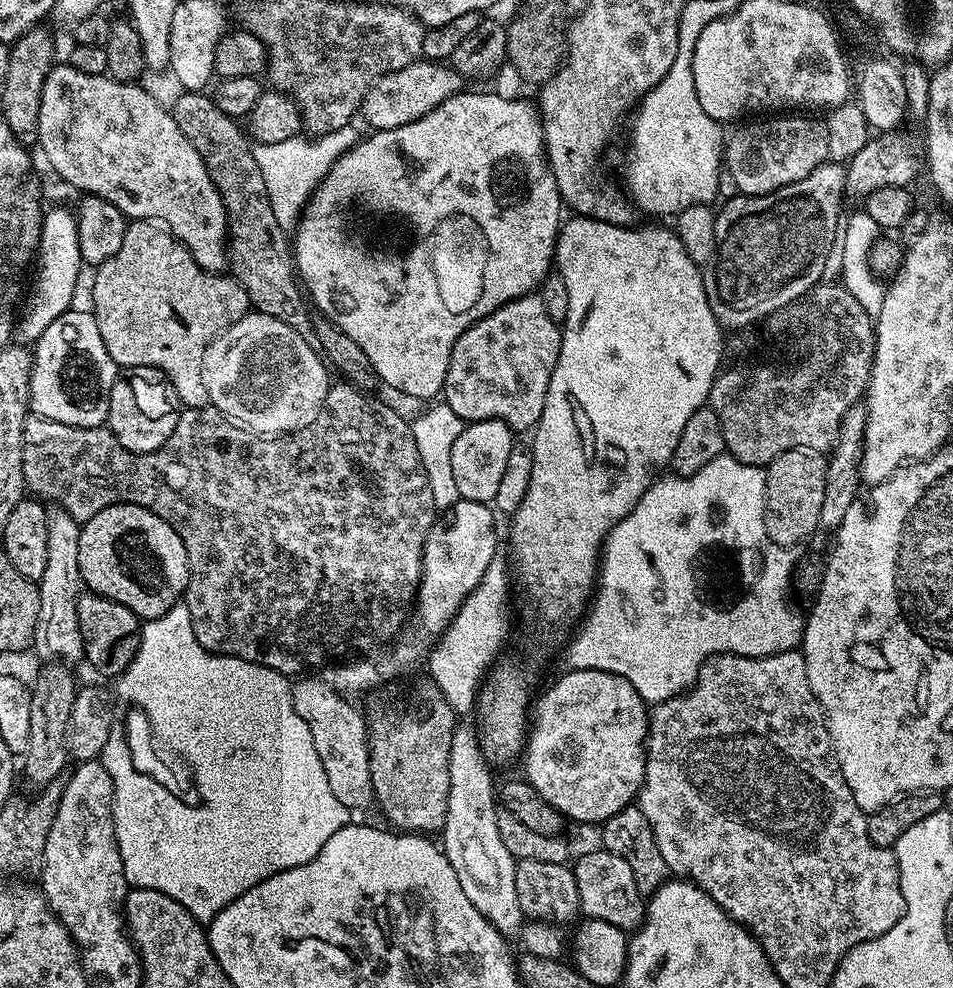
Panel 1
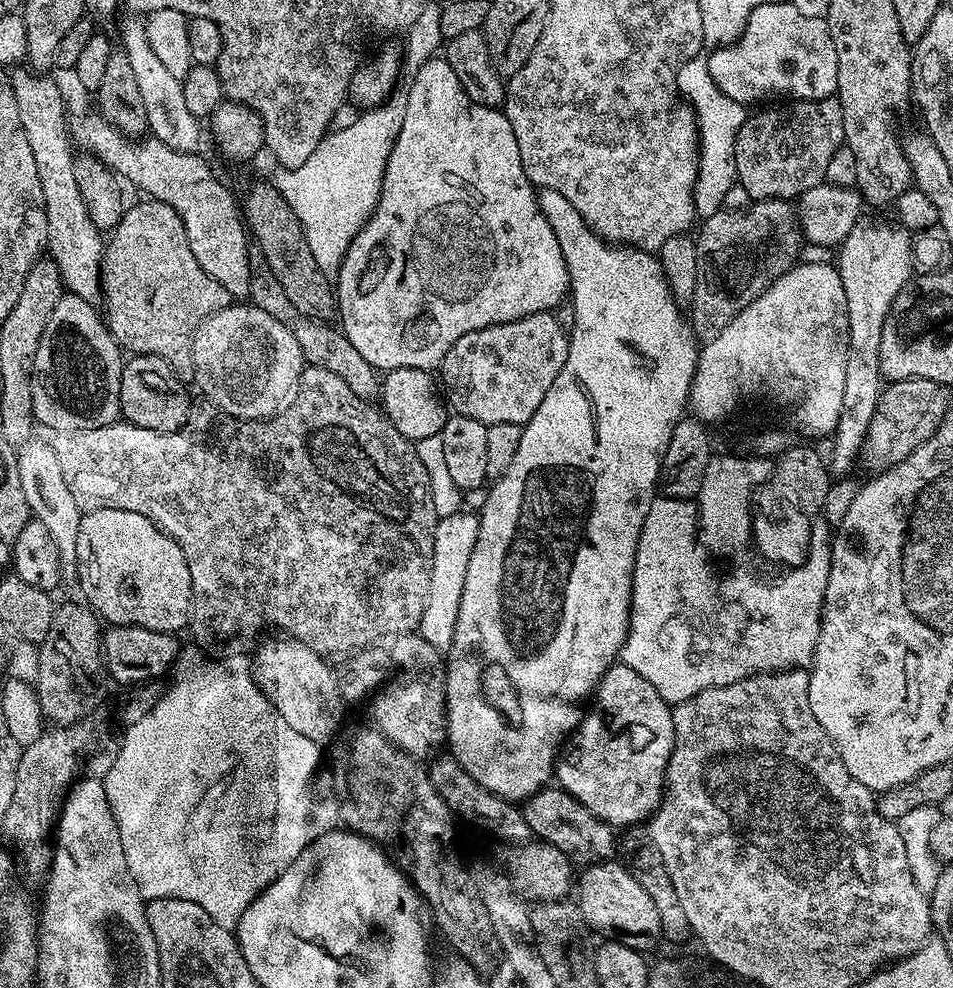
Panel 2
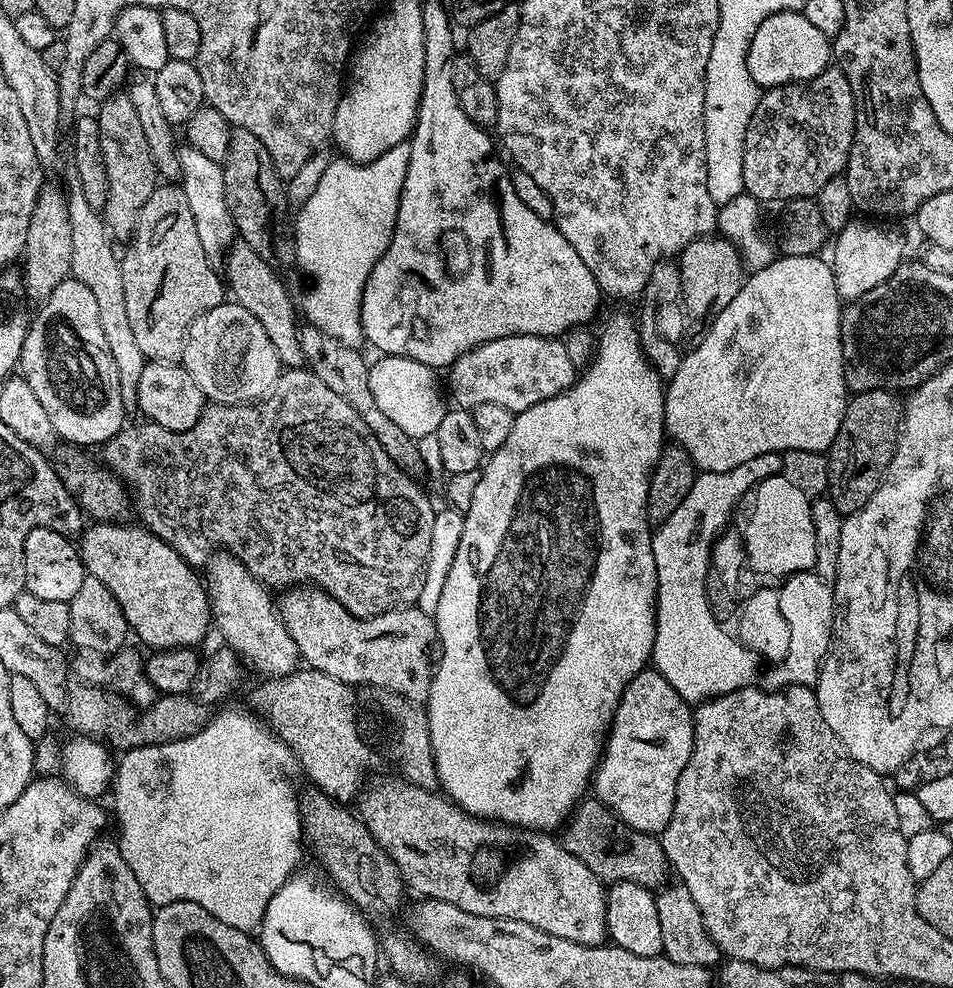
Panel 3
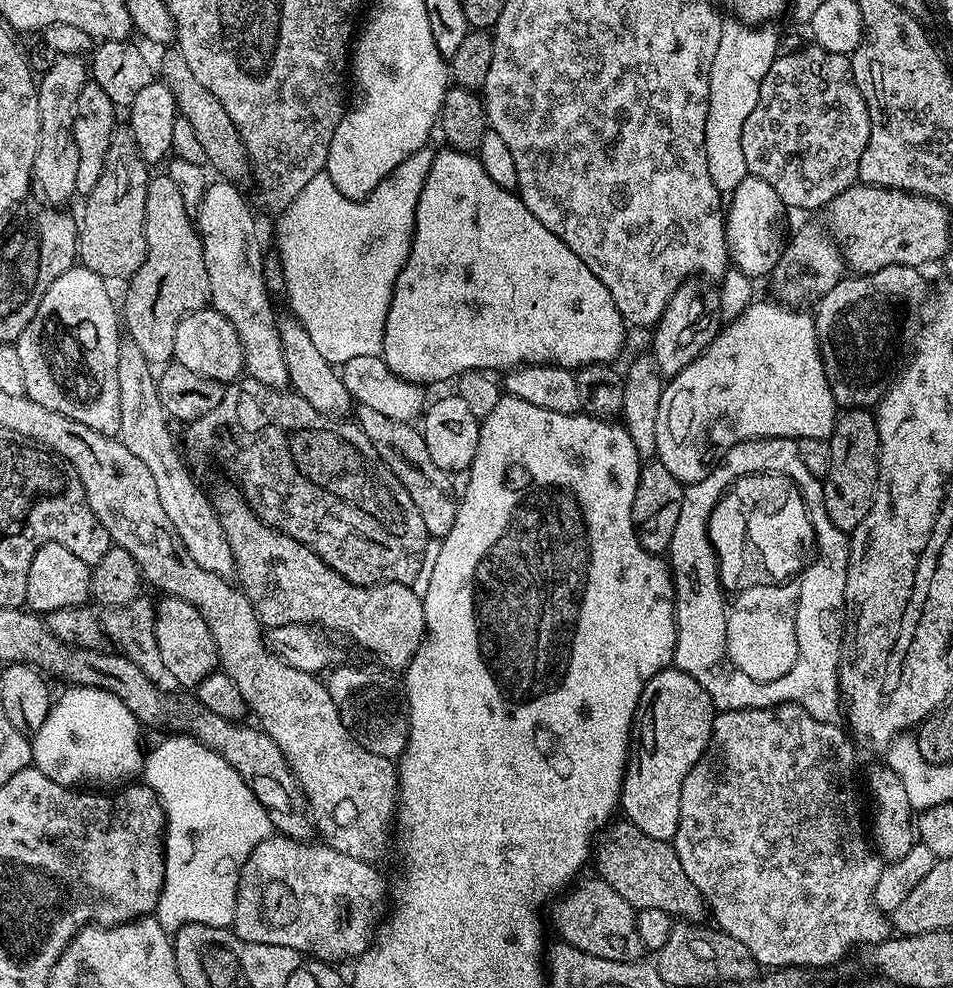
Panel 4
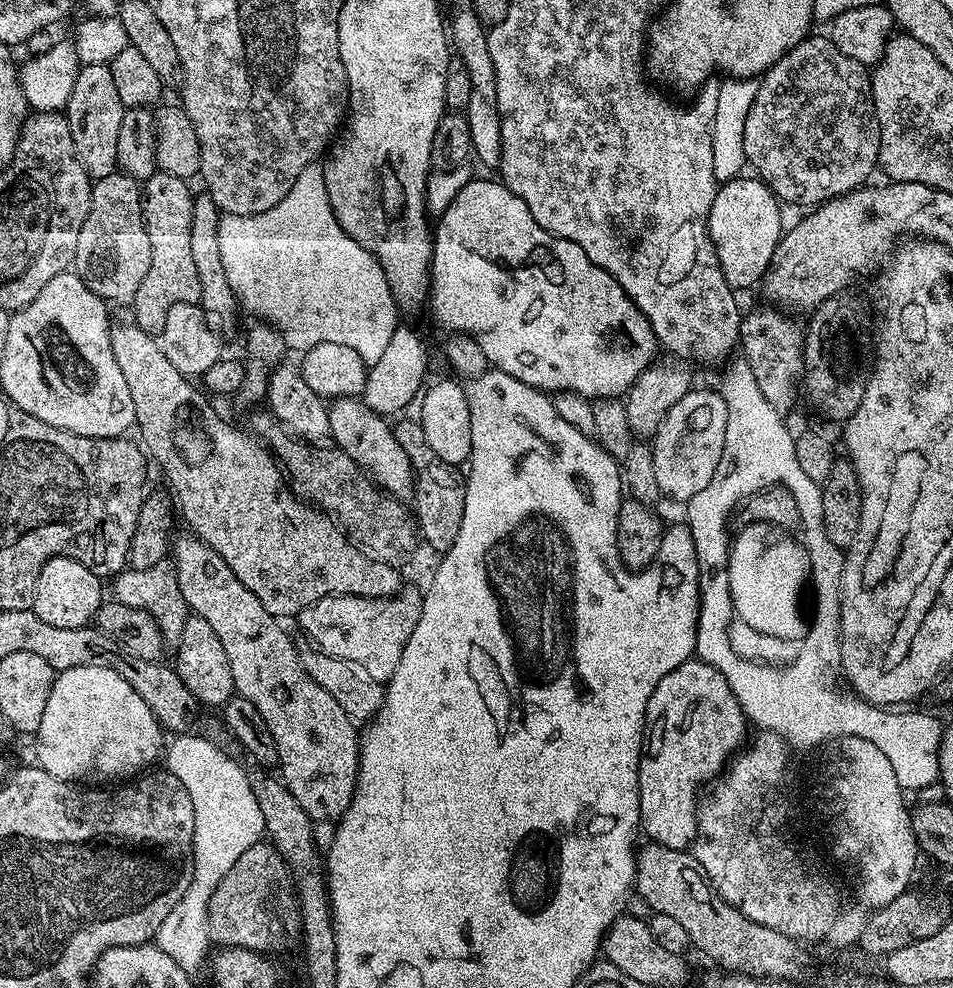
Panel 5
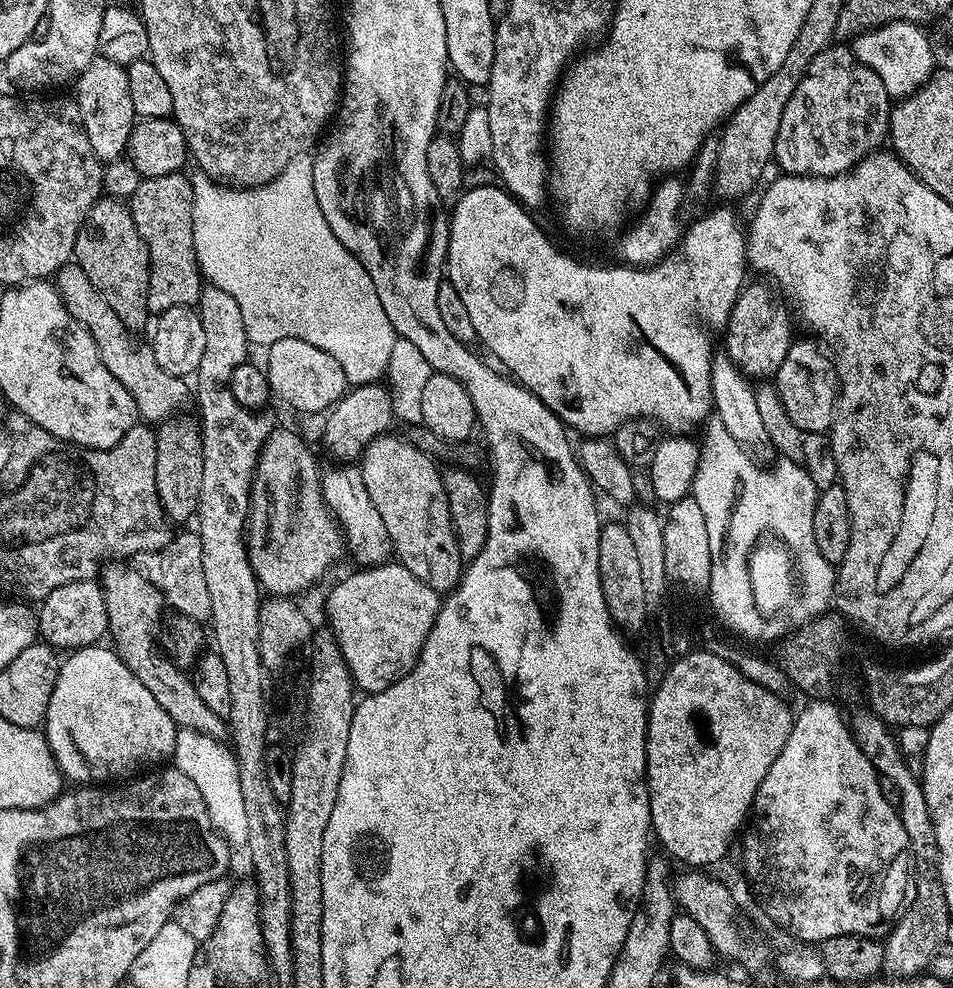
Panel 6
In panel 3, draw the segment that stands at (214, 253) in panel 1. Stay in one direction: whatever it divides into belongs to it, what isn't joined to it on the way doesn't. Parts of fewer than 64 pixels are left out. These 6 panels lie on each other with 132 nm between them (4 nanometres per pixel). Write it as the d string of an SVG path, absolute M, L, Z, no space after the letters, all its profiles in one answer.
M236 242L228 249L227 262L228 265L222 268L222 272L226 277L226 288L231 299L250 310L250 314L254 314L254 318L262 322L270 342L274 342L274 350L278 350L281 365L288 368L301 367L304 364L304 355L300 349L300 328L296 324L298 308L297 305L296 308L292 305L292 296L288 293L287 286L280 281L279 274L271 268L273 265L254 254L254 250L250 250L250 246L243 242Z

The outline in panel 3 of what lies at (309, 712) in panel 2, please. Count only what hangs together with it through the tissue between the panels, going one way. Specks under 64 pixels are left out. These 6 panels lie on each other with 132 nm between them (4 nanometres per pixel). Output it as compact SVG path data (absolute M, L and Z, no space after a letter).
M216 550L209 555L206 561L206 587L208 602L212 606L214 628L224 635L223 643L233 648L243 663L261 672L261 677L275 678L289 676L297 671L301 663L298 646L294 646L294 638L280 621L277 605L268 595L269 589L260 583L260 579L246 566L242 566L237 556L223 550Z

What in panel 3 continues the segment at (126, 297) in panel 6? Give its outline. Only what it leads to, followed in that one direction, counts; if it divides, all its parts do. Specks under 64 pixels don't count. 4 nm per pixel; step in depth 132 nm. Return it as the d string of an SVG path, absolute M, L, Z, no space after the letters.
M127 91L99 101L100 112L95 113L98 130L102 138L102 162L106 166L106 202L102 209L102 219L111 235L131 237L136 227L136 215L146 206L146 198L154 194L158 187L158 173L154 158L150 158L150 145L142 130L134 102L130 102Z

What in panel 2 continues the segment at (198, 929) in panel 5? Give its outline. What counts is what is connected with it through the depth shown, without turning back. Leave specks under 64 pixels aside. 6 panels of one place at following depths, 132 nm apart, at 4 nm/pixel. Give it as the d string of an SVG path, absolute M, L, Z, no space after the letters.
M185 651L174 665L174 673L180 680L167 685L163 696L144 717L138 717L127 725L124 738L119 741L114 762L110 770L102 778L106 798L110 802L110 810L118 822L118 834L122 834L122 851L126 853L126 866L130 866L130 874L144 895L145 901L158 898L182 898L186 902L198 902L218 926L229 930L235 929L236 923L246 914L246 906L258 898L262 890L279 878L306 850L310 842L317 840L322 834L333 831L340 820L340 802L337 793L332 793L320 781L321 745L310 742L306 734L298 734L286 723L286 718L274 710L274 706L262 694L262 690L252 677L252 664L247 655L209 658L199 651Z

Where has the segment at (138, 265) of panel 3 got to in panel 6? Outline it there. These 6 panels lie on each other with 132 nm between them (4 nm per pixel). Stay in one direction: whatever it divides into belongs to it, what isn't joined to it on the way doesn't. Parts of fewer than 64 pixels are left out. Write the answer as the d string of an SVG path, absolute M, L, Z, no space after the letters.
M180 172L141 179L130 201L134 226L148 247L150 282L148 283L149 313L159 314L171 308L187 308L200 298L202 277L194 250L192 225L192 182Z

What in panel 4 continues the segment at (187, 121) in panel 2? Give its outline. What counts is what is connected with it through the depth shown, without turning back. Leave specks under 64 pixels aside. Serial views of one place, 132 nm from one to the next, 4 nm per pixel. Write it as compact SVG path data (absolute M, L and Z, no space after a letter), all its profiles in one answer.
M219 179L209 183L206 194L196 213L197 232L203 242L203 262L206 264L210 306L222 314L238 332L244 352L244 365L247 375L271 388L285 389L289 383L289 368L286 366L285 352L282 350L281 334L274 308L273 299L265 288L263 278L263 247L260 248L254 218L235 183Z

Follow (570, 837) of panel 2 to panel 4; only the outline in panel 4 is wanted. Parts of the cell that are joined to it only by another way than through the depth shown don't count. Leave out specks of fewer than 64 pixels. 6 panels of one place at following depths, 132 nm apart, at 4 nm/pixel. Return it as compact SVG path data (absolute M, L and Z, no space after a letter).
M627 818L609 823L599 833L594 845L594 864L595 860L595 875L614 886L614 890L618 890L618 894L622 894L632 908L666 910L666 914L680 922L700 922L705 919L704 896L694 882L686 878L686 870L682 870L682 862L678 862L675 847L667 840L642 834L642 830L638 830L638 826L631 824Z

